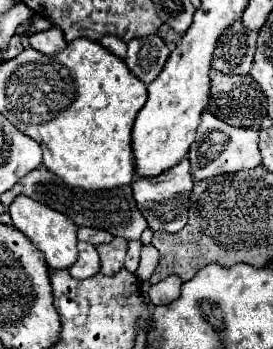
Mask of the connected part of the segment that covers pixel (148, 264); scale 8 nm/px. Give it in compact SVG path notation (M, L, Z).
M144 245L142 247L142 257L140 257L140 267L136 271L136 277L140 281L146 281L150 279L150 275L154 273L154 269L158 267L158 259L160 259L160 253L156 247L152 245Z

